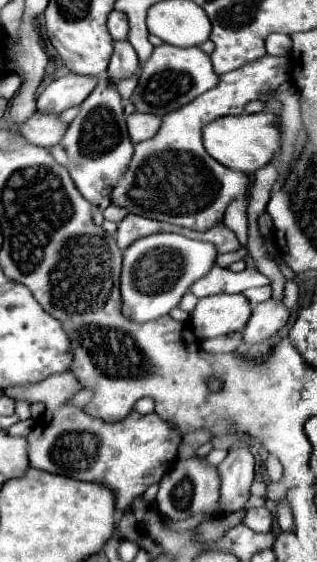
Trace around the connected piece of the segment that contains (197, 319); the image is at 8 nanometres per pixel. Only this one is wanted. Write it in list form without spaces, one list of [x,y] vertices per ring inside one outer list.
[[[211,295],[199,299],[191,315],[191,325],[199,339],[209,339],[241,331],[249,317],[251,305],[245,295]]]

